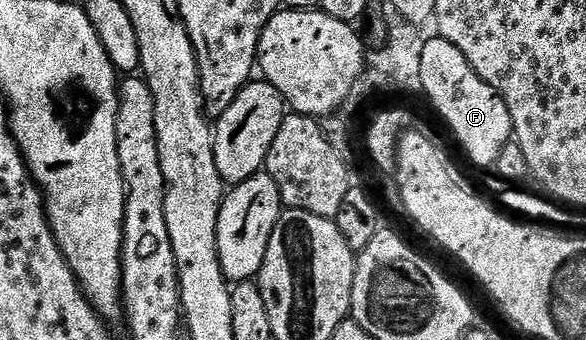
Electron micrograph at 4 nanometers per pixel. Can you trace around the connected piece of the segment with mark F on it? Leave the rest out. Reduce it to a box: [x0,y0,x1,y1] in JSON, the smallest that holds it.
[418,36,514,167]

